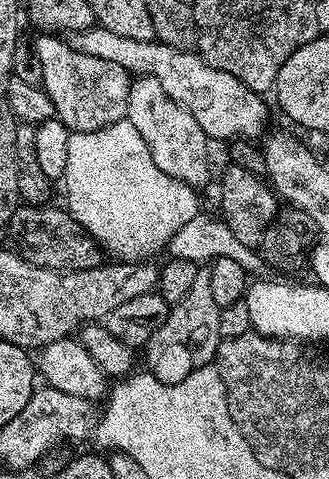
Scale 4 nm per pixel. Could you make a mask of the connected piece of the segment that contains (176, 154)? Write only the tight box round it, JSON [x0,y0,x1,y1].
[125,76,208,188]

